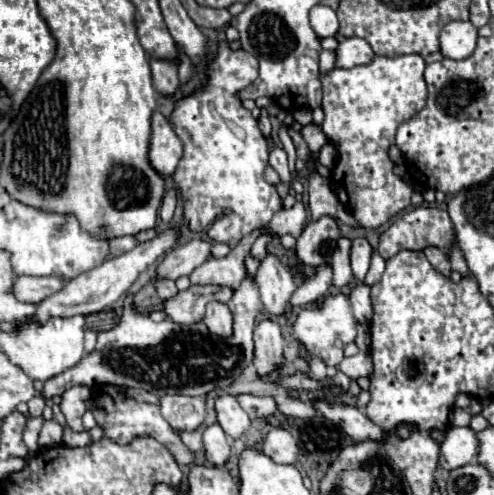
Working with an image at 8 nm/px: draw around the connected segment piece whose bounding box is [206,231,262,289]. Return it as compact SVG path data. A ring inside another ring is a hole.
M254 231L252 235L244 237L240 241L240 245L230 251L230 255L226 255L222 259L206 261L206 265L210 265L214 269L214 281L212 281L214 285L224 285L224 287L230 287L230 289L236 289L240 285L240 281L246 277L244 259L246 259L252 243L256 241L256 237L260 233L262 231Z

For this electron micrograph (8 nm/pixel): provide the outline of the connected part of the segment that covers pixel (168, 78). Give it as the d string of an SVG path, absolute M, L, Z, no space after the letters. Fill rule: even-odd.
M150 61L152 67L152 81L160 95L172 97L178 91L178 65L170 61Z

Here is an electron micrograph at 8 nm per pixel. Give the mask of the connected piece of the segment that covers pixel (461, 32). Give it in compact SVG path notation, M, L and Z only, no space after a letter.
M452 21L440 33L440 51L450 59L466 59L476 47L478 31L470 21Z

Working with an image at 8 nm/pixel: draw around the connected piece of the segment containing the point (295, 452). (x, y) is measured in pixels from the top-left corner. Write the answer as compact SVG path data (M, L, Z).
M272 429L264 441L264 455L272 457L276 463L292 465L298 459L300 446L298 440L286 431L286 429Z

